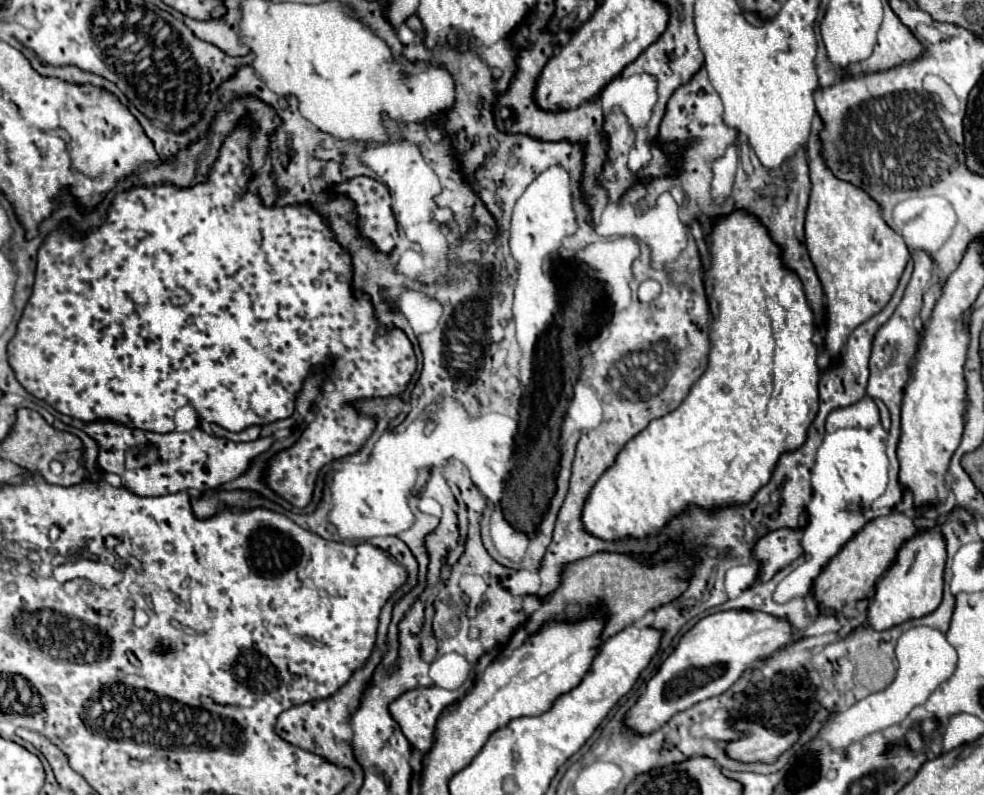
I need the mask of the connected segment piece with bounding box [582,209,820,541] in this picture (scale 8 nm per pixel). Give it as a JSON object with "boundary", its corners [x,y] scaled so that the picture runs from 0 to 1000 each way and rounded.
{"boundary":[[[746,263],[742,270],[736,273],[728,273],[724,275],[724,291],[720,296],[720,318],[722,318],[722,333],[720,338],[715,338],[715,351],[724,353],[724,369],[722,374],[728,379],[730,384],[730,394],[724,401],[722,409],[722,449],[720,449],[720,462],[713,469],[713,474],[703,484],[699,499],[693,504],[693,509],[671,525],[665,527],[650,547],[646,547],[640,557],[636,557],[636,562],[630,567],[630,572],[626,575],[626,582],[608,603],[608,608],[604,610],[593,645],[591,645],[591,655],[596,660],[596,668],[602,670],[604,675],[622,681],[622,678],[634,678],[634,675],[654,675],[661,670],[667,670],[681,650],[693,645],[699,635],[713,635],[713,638],[730,638],[730,635],[742,635],[742,633],[758,633],[764,628],[764,623],[783,605],[785,590],[791,582],[791,575],[799,567],[807,567],[811,565],[817,555],[819,555],[819,542],[823,537],[823,532],[827,530],[829,519],[831,519],[831,472],[833,464],[829,459],[829,447],[831,447],[831,436],[825,429],[827,421],[827,396],[821,386],[819,371],[817,371],[817,361],[815,353],[811,351],[811,346],[807,341],[803,341],[797,333],[795,326],[795,311],[783,298],[780,286],[764,268],[760,268],[758,263]]]}

